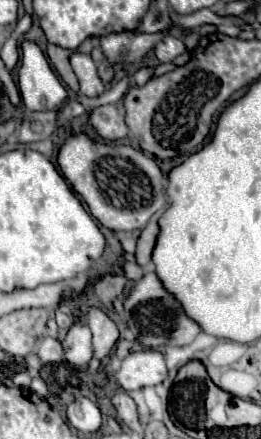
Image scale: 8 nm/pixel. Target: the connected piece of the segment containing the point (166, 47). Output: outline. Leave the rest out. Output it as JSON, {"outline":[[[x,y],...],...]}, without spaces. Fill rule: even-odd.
{"outline":[[[166,35],[158,45],[156,45],[156,57],[160,59],[160,63],[168,63],[174,61],[178,55],[182,55],[186,51],[186,45],[182,39]]]}

